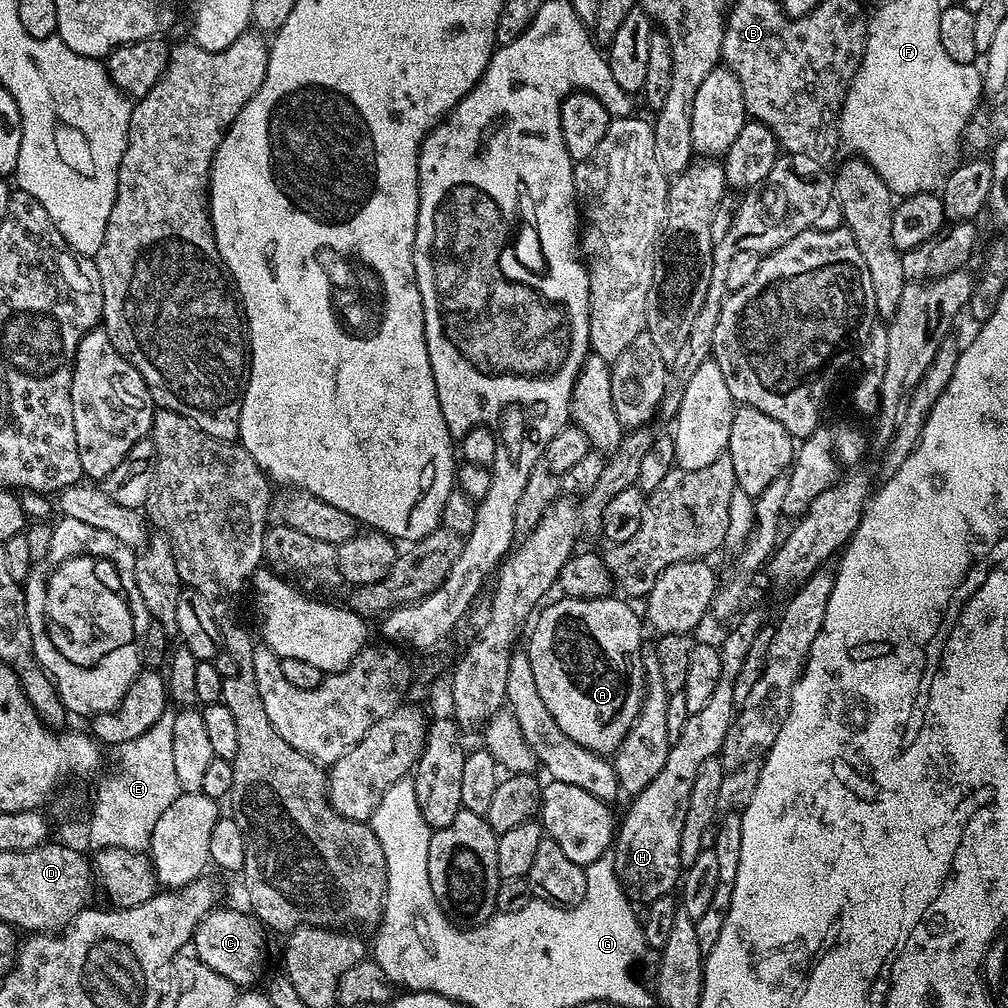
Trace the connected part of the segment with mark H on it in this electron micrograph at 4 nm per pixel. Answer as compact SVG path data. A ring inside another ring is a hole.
M752 608L741 618L740 625L718 644L720 676L716 679L710 698L689 715L686 726L682 726L682 734L678 734L678 738L671 741L666 754L666 766L662 766L662 771L655 776L654 782L650 782L650 786L646 786L646 790L631 797L632 805L629 806L624 820L622 816L619 821L614 837L616 876L620 879L620 886L629 901L637 905L646 906L654 902L654 898L669 895L681 879L682 822L686 822L690 790L694 787L694 778L698 778L698 769L701 768L702 762L706 762L706 758L711 756L719 756L722 742L732 728L738 711L737 705L734 704L734 678L738 678L742 662L746 662L750 642L765 624L763 614Z

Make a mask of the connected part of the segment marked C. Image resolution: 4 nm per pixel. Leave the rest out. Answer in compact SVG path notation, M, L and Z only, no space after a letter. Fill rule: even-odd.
M223 906L208 912L206 918L202 918L202 922L197 926L190 943L196 948L196 960L203 967L222 974L222 978L230 978L230 982L248 990L264 972L266 929L255 916L244 912L235 912L234 909Z

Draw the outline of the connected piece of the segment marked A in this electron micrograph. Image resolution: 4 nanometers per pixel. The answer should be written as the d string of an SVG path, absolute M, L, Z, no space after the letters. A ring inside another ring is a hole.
M559 598L549 608L541 607L535 617L532 637L526 644L531 669L534 672L535 685L546 702L550 714L561 727L566 737L572 738L578 746L607 757L615 753L617 746L626 738L630 726L640 712L640 703L646 691L646 679L643 670L641 651L645 647L645 629L642 616L631 608L624 598L612 600L578 600Z

